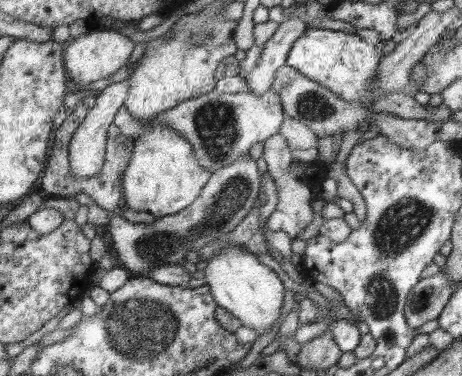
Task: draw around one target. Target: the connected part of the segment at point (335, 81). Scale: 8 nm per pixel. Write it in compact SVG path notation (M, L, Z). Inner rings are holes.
M307 27L293 43L286 64L308 79L328 86L342 99L361 103L365 108L375 108L381 97L371 97L371 86L380 77L382 59L380 46L364 43L355 33Z

